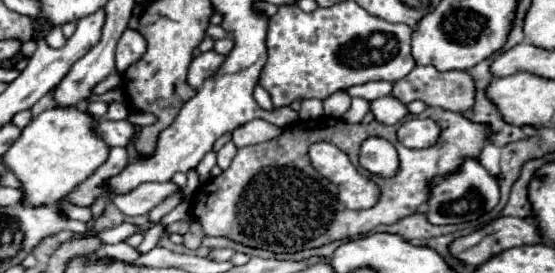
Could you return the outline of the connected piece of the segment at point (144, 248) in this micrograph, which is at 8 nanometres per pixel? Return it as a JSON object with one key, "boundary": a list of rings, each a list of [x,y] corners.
{"boundary":[[[154,224],[154,226],[144,234],[142,244],[136,248],[138,254],[146,254],[146,252],[150,252],[150,250],[156,246],[156,242],[158,242],[160,236],[168,236],[168,234],[164,232],[164,226],[162,226],[162,224]]]}

